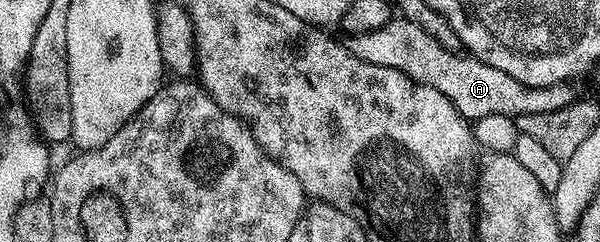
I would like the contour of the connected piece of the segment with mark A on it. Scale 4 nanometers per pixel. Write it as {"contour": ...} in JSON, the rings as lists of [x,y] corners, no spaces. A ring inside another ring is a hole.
{"contour":[[[394,18],[386,22],[386,26],[370,30],[370,34],[348,36],[346,43],[354,58],[362,58],[362,62],[374,62],[374,66],[390,66],[390,70],[398,70],[414,82],[446,94],[458,114],[465,116],[469,122],[487,118],[489,114],[506,114],[513,118],[522,114],[550,114],[550,110],[562,110],[562,106],[570,106],[574,99],[571,83],[541,88],[526,86],[518,82],[518,78],[510,78],[506,70],[498,70],[471,54],[446,50],[446,46],[430,38],[422,26],[414,26],[414,22],[403,18]]]}

